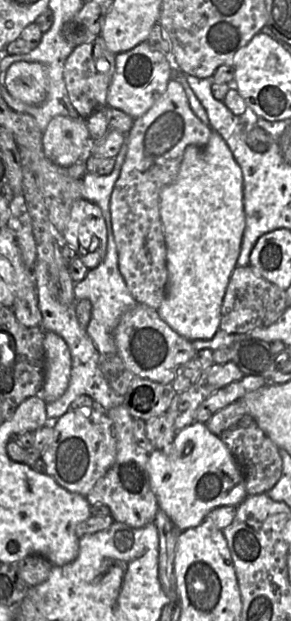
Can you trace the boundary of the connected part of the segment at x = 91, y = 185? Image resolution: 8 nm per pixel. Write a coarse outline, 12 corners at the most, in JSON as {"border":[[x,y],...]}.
{"border":[[124,144],[110,174],[87,172],[82,178],[83,199],[100,207],[112,227],[110,198],[125,156]]}

